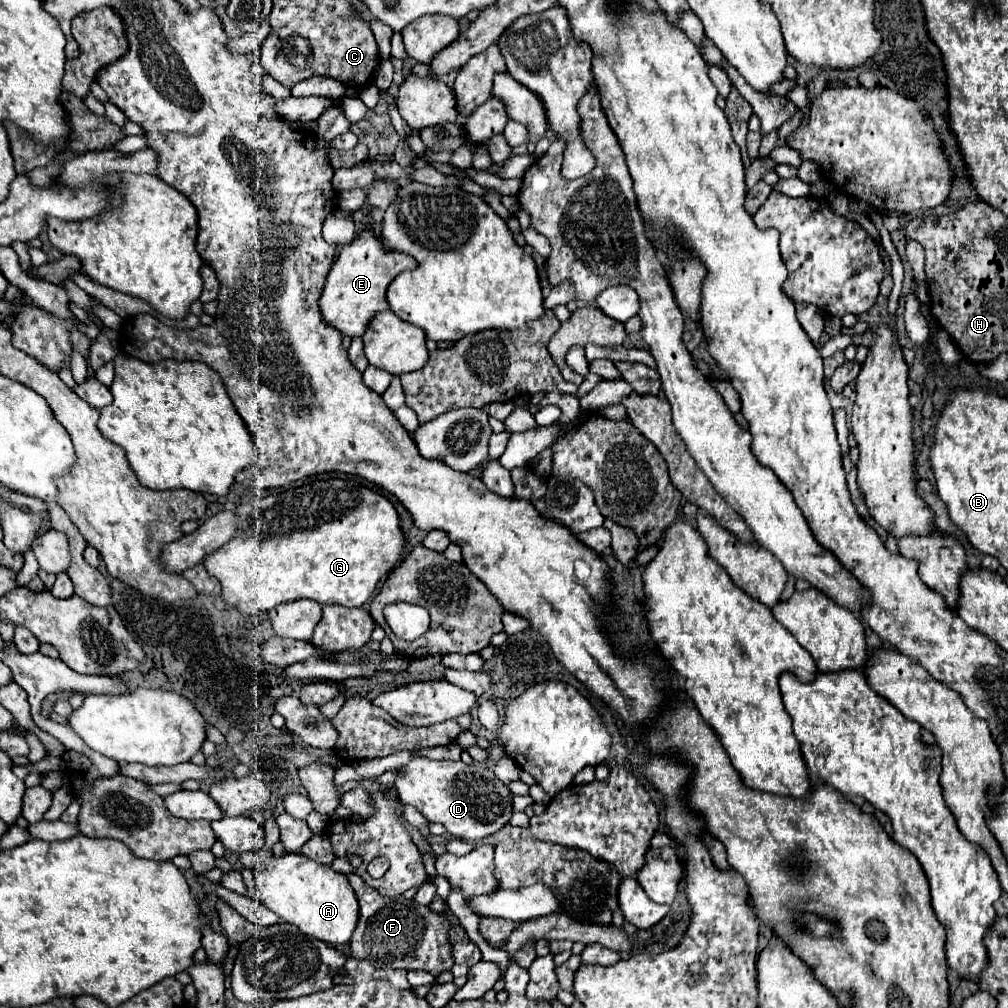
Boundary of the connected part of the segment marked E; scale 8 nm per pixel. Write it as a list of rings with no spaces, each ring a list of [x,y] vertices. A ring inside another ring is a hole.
[[[364,230],[352,244],[342,248],[328,274],[324,292],[320,296],[320,312],[324,322],[350,338],[362,336],[370,320],[378,312],[384,312],[388,308],[386,302],[388,284],[402,270],[412,270],[412,268],[416,268],[416,260],[412,256],[400,252],[386,252],[382,248],[380,238],[374,236],[370,230]]]

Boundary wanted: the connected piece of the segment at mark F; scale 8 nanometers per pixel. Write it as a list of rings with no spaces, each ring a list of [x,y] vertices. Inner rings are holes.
[[[348,874],[348,880],[360,904],[358,926],[350,940],[352,956],[370,960],[376,968],[426,970],[432,976],[438,976],[440,972],[450,970],[454,966],[452,946],[448,942],[450,922],[444,914],[434,914],[428,906],[420,906],[414,900],[406,900],[404,896],[380,896],[356,874]]]

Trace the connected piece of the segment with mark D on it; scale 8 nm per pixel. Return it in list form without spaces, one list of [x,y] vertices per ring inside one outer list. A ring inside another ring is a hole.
[[[414,756],[396,776],[396,792],[404,804],[410,804],[422,812],[428,822],[442,824],[452,836],[478,842],[512,818],[512,794],[504,782],[496,778],[490,766],[464,764],[452,760],[430,760]]]

